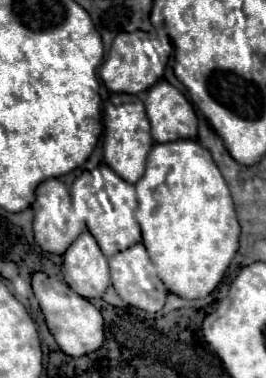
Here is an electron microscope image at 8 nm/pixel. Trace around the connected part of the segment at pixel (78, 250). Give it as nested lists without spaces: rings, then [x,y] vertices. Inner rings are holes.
[[[89,231],[81,233],[63,255],[65,283],[85,299],[101,297],[109,287],[109,265]]]

